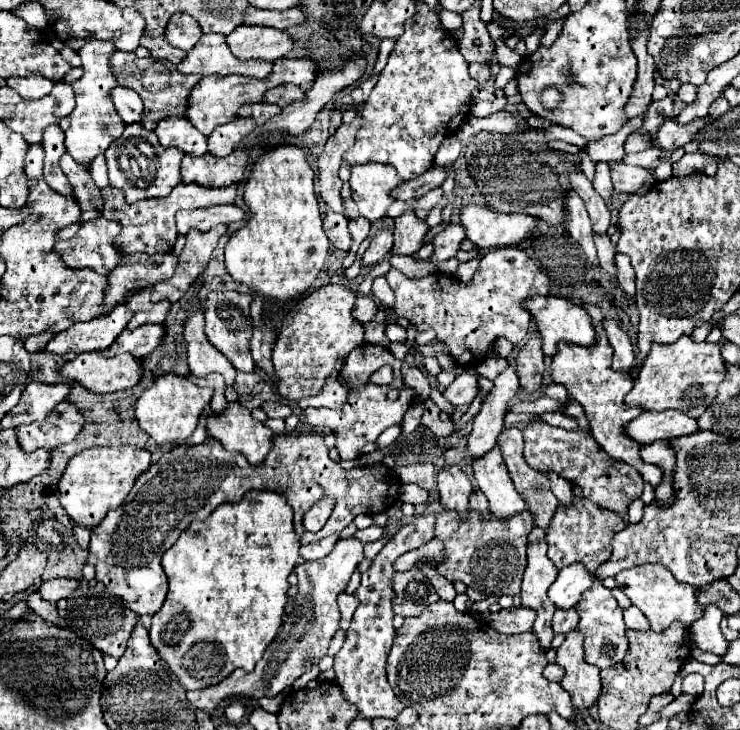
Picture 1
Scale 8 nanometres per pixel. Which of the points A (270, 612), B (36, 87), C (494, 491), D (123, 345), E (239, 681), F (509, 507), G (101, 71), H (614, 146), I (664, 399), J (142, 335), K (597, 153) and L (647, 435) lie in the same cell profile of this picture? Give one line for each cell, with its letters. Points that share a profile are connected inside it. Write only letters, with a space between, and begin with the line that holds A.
A
B
C F
D J
E
G
H K
I
L

